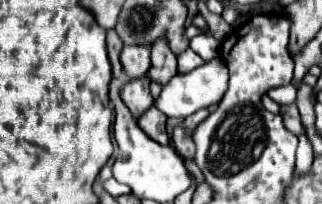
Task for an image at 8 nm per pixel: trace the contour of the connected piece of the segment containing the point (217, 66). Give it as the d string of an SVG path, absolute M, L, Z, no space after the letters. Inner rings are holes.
M217 56L211 62L205 62L203 66L187 72L187 74L175 74L161 90L159 98L155 100L155 108L161 110L169 118L185 118L201 108L209 108L211 104L221 102L223 94L227 90L227 66Z

